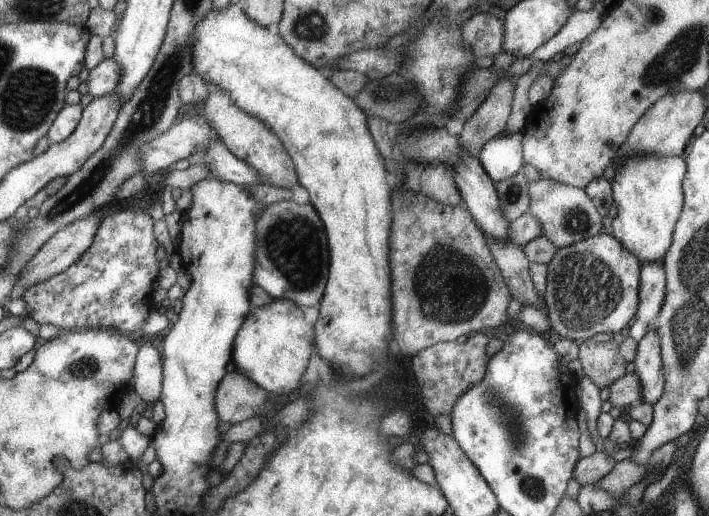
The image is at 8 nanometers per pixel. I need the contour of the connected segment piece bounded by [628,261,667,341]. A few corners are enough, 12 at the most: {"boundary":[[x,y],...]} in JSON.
{"boundary":[[662,261],[644,262],[639,310],[628,336],[639,341],[663,305]]}

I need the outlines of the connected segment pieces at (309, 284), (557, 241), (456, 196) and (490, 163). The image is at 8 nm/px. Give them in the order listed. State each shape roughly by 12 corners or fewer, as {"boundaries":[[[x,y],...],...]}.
{"boundaries":[[[265,207],[255,284],[301,308],[318,306],[328,244],[314,208]],[[541,176],[528,212],[558,249],[607,228],[583,188]],[[426,165],[419,192],[455,207],[464,205],[446,165]],[[490,139],[477,157],[493,182],[526,164],[522,139]]]}

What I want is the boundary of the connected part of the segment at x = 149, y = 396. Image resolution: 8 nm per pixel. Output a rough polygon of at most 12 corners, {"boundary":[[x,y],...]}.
{"boundary":[[145,340],[132,386],[148,406],[162,390],[162,356]]}

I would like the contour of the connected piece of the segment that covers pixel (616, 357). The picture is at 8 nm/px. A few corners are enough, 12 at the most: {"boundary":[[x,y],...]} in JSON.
{"boundary":[[581,341],[586,377],[601,389],[626,375],[616,341]]}

